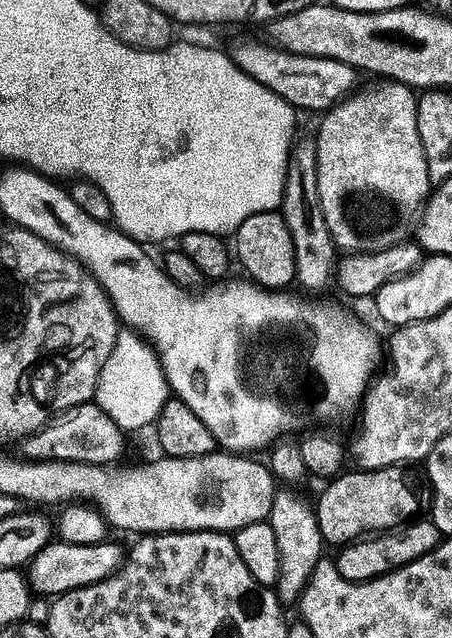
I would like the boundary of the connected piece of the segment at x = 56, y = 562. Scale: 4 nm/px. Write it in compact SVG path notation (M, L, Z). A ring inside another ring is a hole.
M113 540L95 544L73 544L54 541L36 556L27 566L27 577L34 595L46 594L49 600L91 584L99 584L117 573L127 561L127 550L116 546Z

